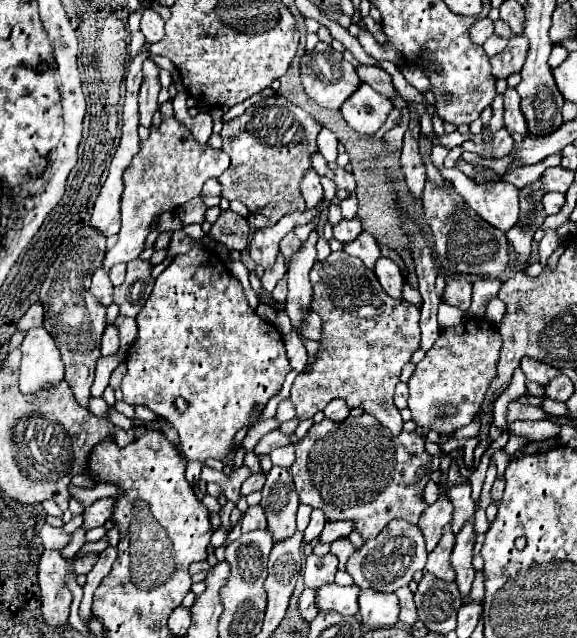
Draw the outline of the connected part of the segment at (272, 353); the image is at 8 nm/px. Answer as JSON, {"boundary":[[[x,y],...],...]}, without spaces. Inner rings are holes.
{"boundary":[[[194,245],[184,255],[176,255],[158,275],[146,305],[136,317],[136,323],[138,333],[126,357],[128,373],[120,383],[124,401],[130,405],[144,405],[158,417],[170,421],[178,429],[186,459],[204,463],[208,457],[222,459],[228,455],[228,447],[236,431],[250,423],[254,407],[264,407],[270,397],[282,389],[284,377],[290,371],[290,361],[278,329],[256,315],[244,297],[240,281],[224,269],[210,249],[200,245]],[[176,397],[184,397],[188,401],[188,409],[184,413],[174,409],[172,401]]]}

